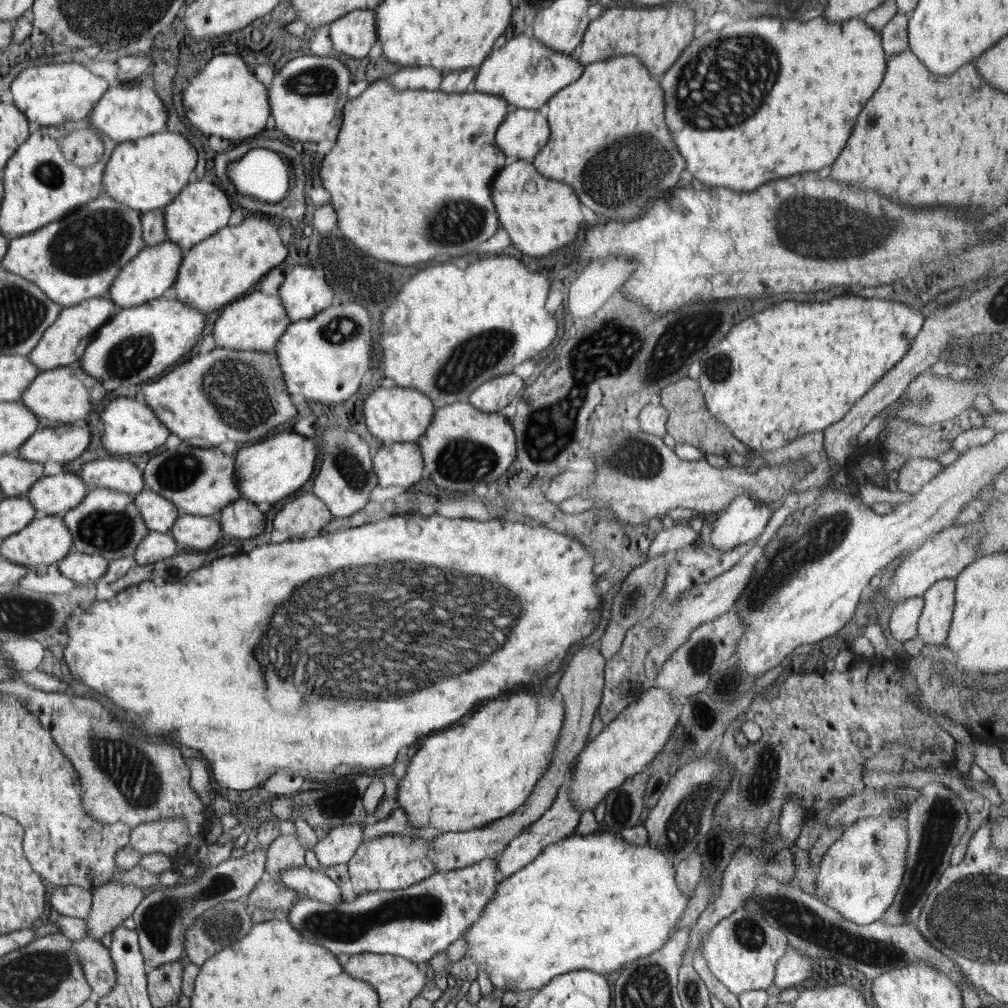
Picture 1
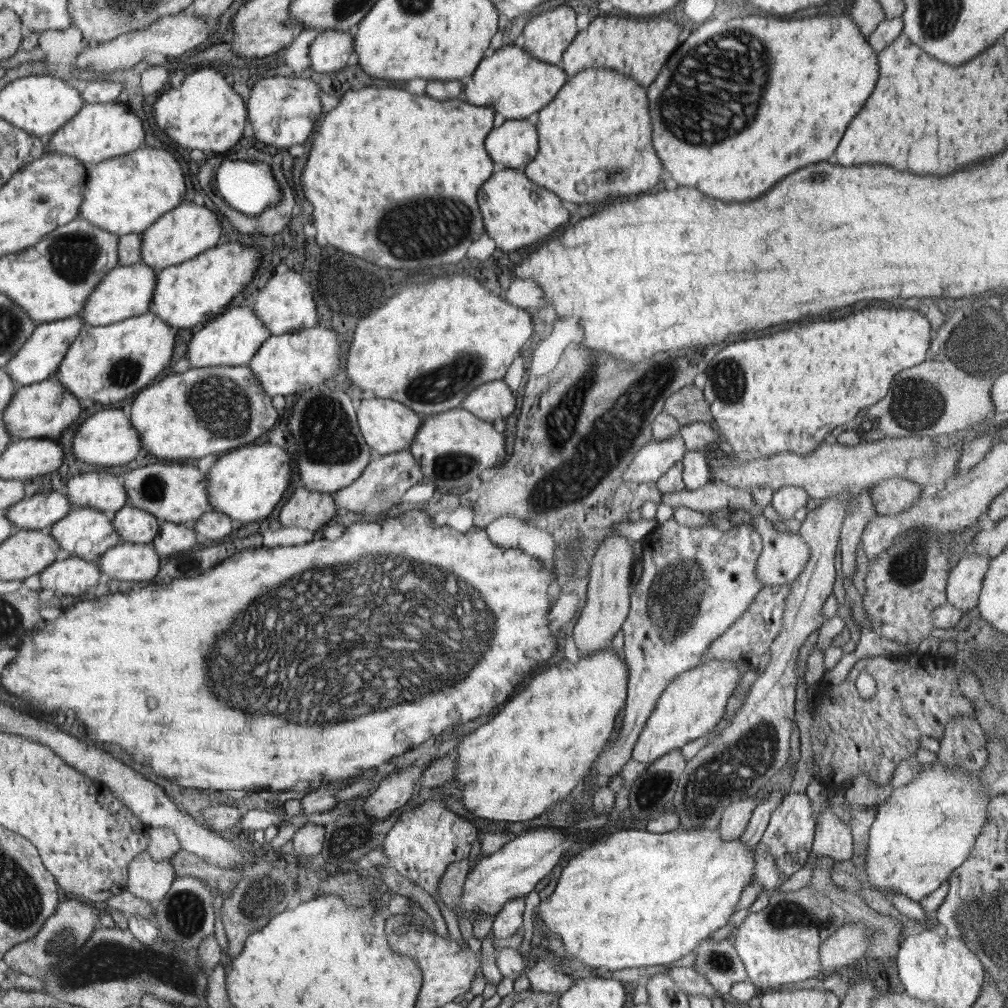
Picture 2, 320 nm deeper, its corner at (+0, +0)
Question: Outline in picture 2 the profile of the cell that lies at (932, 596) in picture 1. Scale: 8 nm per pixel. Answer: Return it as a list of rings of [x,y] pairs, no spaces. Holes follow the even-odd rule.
[[[970,553],[964,555],[951,569],[947,580],[947,602],[966,614],[978,606],[983,580],[991,556]]]

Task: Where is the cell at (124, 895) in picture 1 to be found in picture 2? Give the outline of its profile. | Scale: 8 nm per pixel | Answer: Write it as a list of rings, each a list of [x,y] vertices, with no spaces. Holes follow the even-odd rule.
[[[144,850],[130,864],[129,884],[125,890],[154,904],[164,898],[175,876],[175,868],[170,860],[155,861]]]

